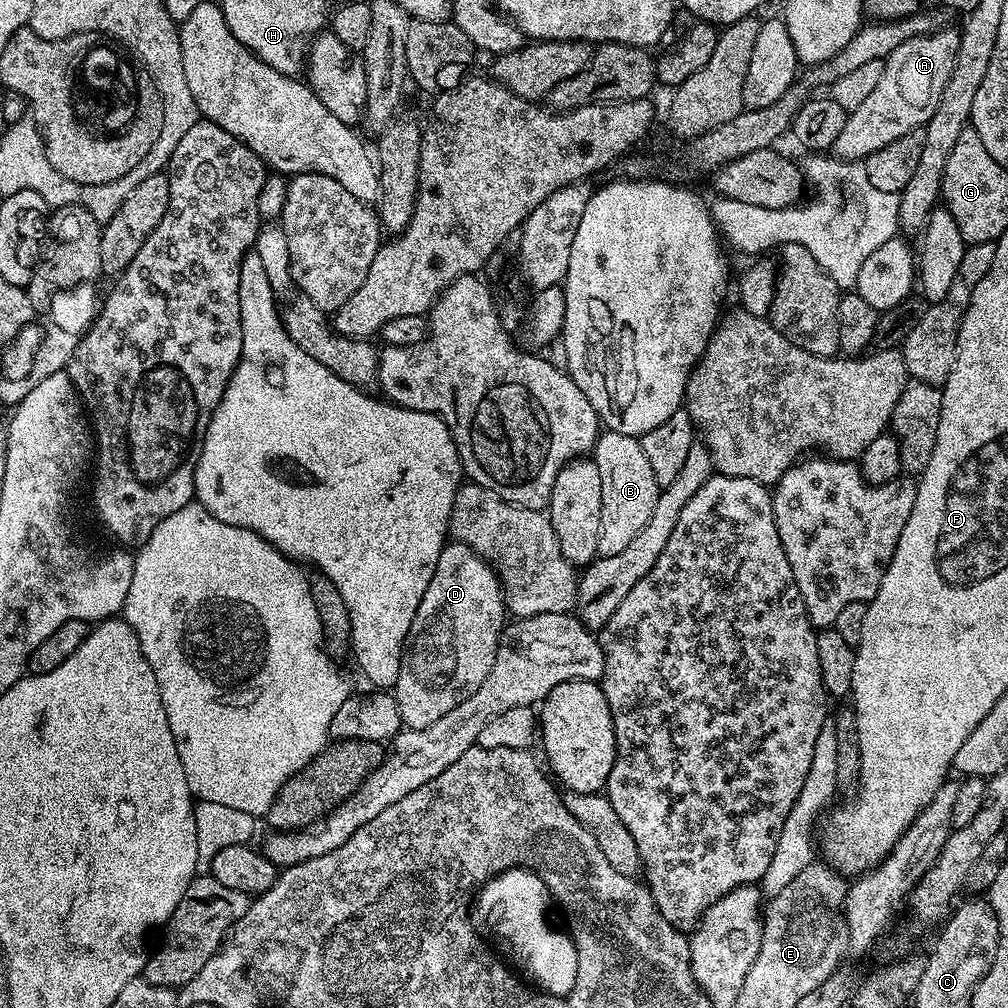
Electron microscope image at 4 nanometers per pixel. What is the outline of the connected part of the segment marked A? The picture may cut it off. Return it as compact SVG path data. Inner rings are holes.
M946 26L902 42L884 60L881 79L869 97L849 113L841 134L832 143L831 153L840 160L863 161L895 138L921 129L937 110L942 90L953 72L960 45L960 31Z

